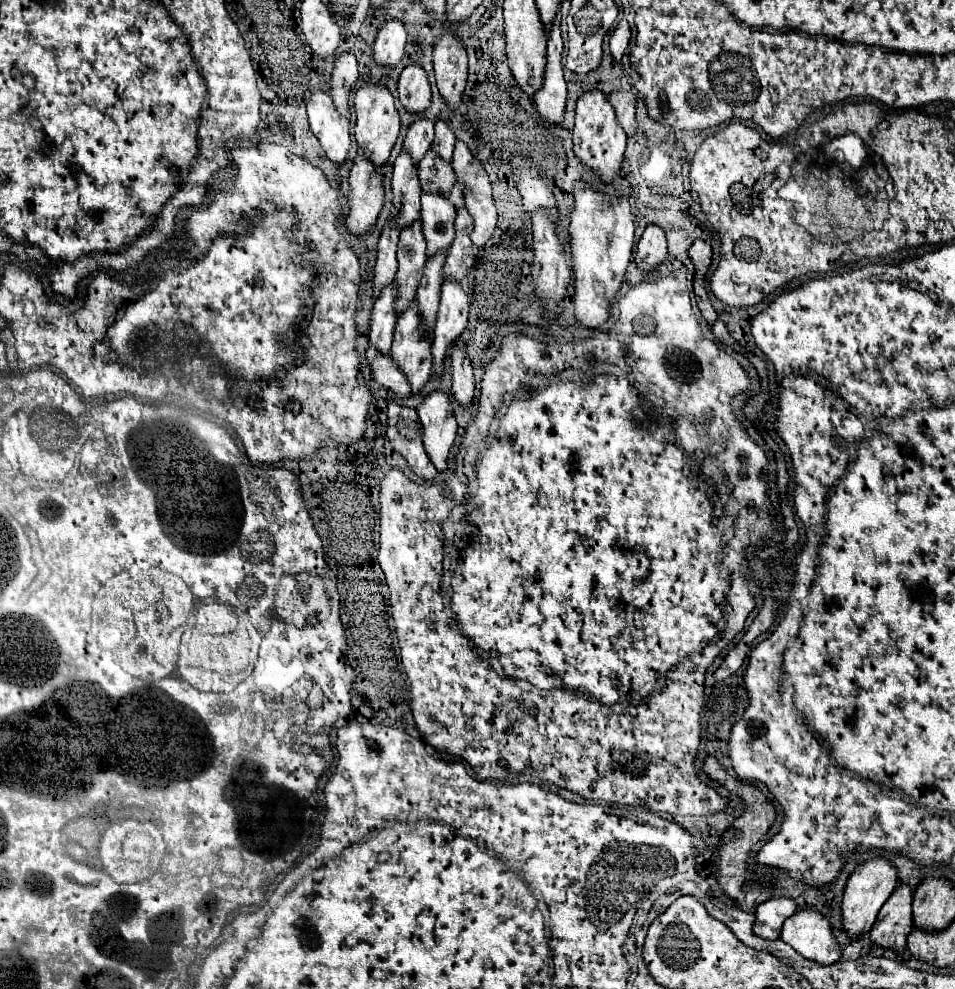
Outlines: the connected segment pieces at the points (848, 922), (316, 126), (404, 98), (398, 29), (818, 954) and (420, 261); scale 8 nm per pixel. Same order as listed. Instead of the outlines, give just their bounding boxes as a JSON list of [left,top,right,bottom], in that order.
[[842,856,898,938],[306,90,350,162],[398,64,430,112],[372,20,406,66],[780,908,842,964],[398,220,426,312]]

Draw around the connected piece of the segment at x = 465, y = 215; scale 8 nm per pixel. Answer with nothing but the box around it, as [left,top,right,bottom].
[444,206,478,280]

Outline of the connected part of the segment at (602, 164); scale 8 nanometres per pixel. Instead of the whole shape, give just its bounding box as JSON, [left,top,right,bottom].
[574,90,626,182]

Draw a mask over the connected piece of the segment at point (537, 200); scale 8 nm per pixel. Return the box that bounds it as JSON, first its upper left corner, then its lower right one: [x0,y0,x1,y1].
[516,168,556,212]

